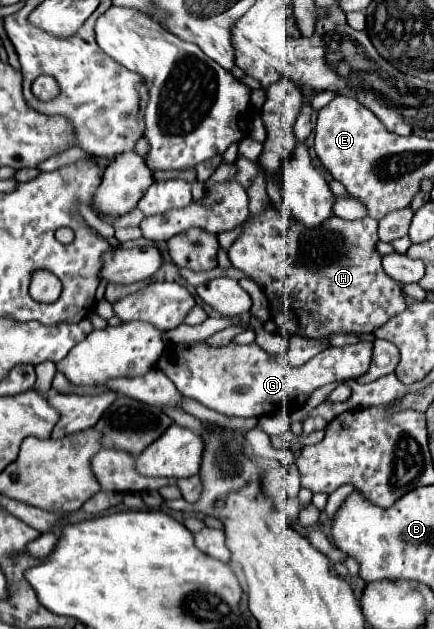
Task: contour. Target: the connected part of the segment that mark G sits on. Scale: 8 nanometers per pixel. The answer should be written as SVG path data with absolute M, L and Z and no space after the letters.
M205 340L169 344L155 368L161 370L177 390L201 402L207 408L217 410L225 416L261 418L269 414L293 414L305 406L309 396L339 378L357 378L369 370L371 342L349 344L341 348L325 348L303 366L287 366L279 362L279 356L265 352L259 344L237 344L209 346Z

